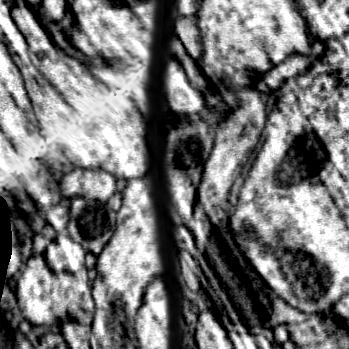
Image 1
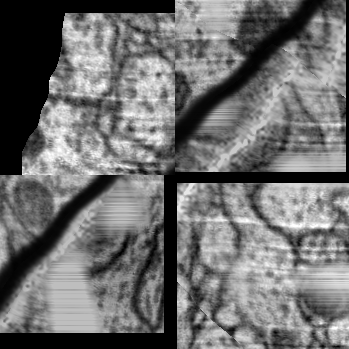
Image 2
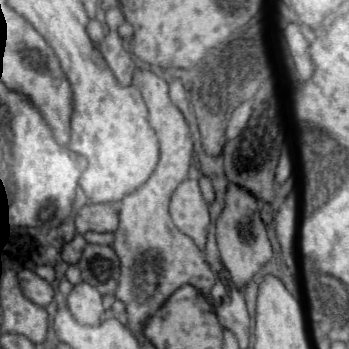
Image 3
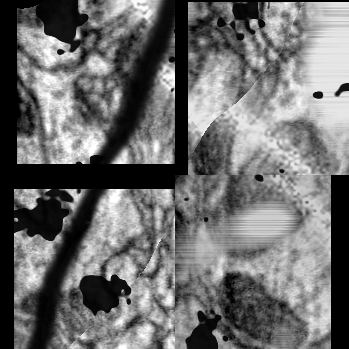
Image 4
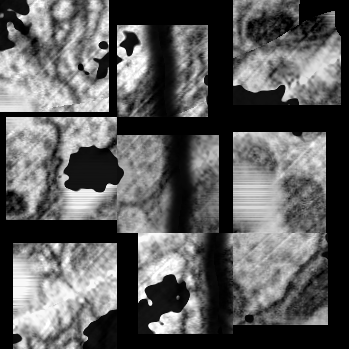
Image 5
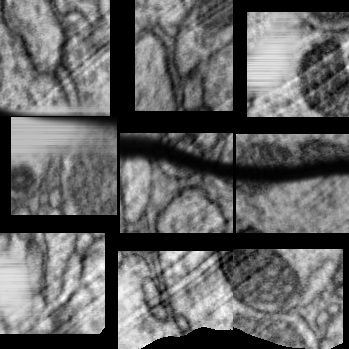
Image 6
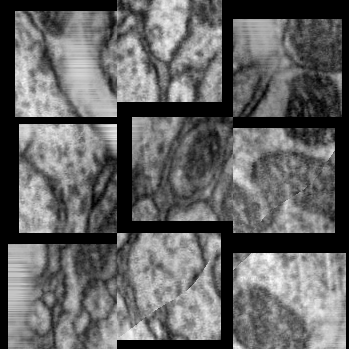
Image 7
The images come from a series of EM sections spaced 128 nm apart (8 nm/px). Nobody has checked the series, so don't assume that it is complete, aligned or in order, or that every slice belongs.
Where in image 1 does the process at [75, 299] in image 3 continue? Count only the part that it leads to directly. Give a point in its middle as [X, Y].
[64, 255]

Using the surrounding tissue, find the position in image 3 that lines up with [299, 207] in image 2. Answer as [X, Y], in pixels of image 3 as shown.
[114, 173]

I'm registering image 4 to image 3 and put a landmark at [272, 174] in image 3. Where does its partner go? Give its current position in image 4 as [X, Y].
[192, 208]

